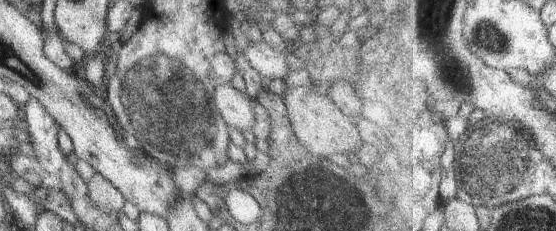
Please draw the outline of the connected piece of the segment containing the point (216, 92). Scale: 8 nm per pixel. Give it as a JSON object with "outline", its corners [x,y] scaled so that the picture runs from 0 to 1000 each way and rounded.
{"outline":[[[415,364],[390,368],[379,403],[385,472],[394,489],[408,554],[450,563],[457,528],[457,481],[451,472],[457,433],[442,420],[433,394],[419,385]]]}

